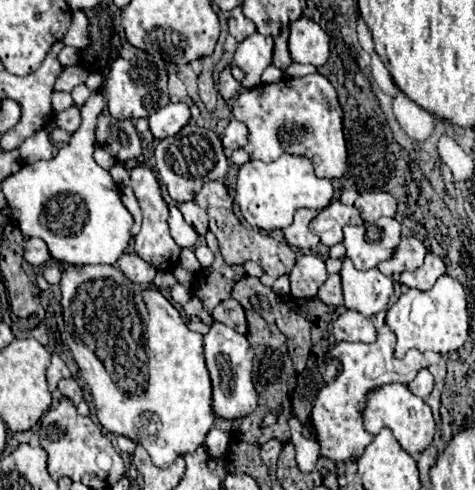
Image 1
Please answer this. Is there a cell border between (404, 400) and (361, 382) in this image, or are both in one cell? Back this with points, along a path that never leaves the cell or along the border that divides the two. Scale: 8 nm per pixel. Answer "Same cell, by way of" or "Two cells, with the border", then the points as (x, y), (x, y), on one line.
Two cells, with the border (374, 436), (366, 431), (363, 420), (363, 412), (367, 407), (369, 394), (384, 385), (394, 383), (407, 384)

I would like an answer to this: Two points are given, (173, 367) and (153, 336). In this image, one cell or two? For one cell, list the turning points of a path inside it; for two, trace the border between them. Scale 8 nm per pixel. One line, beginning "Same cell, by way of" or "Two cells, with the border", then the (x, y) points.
Same cell, by way of (164, 353)

